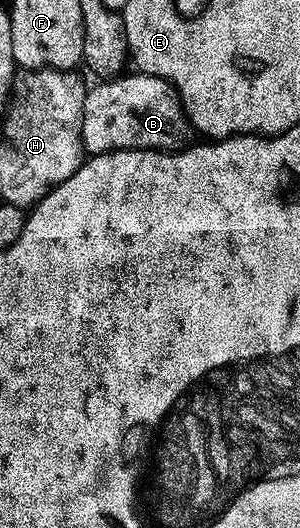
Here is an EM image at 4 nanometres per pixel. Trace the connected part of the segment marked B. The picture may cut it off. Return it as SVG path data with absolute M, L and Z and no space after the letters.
M138 71L132 74L132 77L120 75L114 79L103 79L95 83L99 85L92 84L88 88L81 123L83 148L88 154L113 153L117 149L178 151L188 144L187 136L192 136L193 130L175 87L168 85L163 77L150 77L147 73Z

